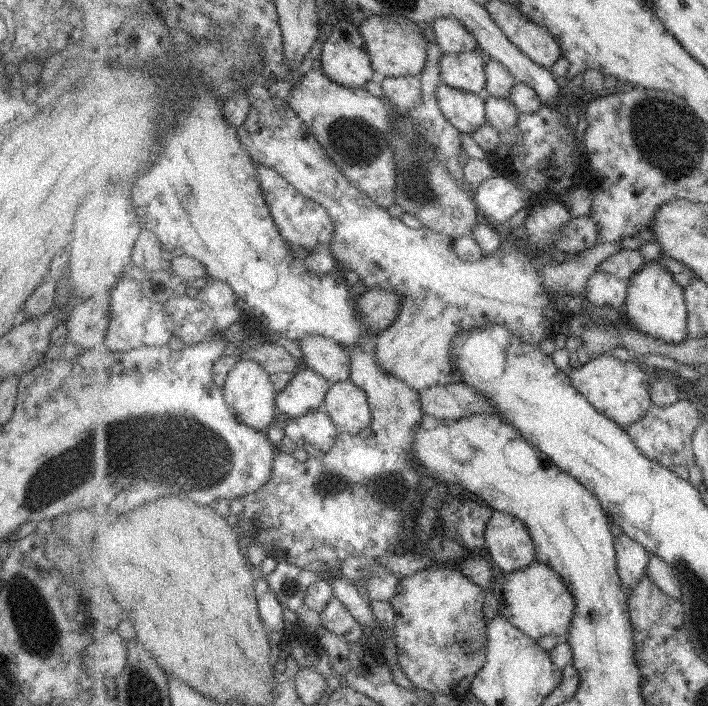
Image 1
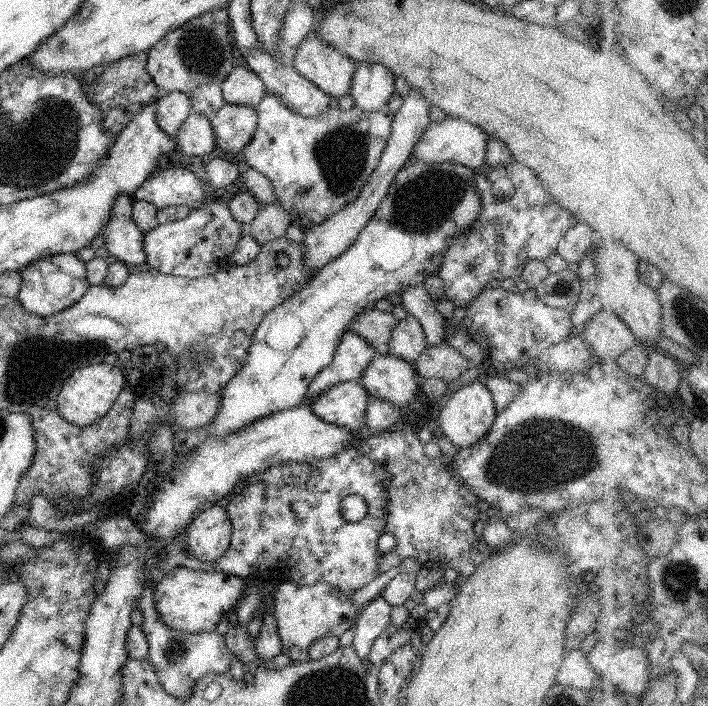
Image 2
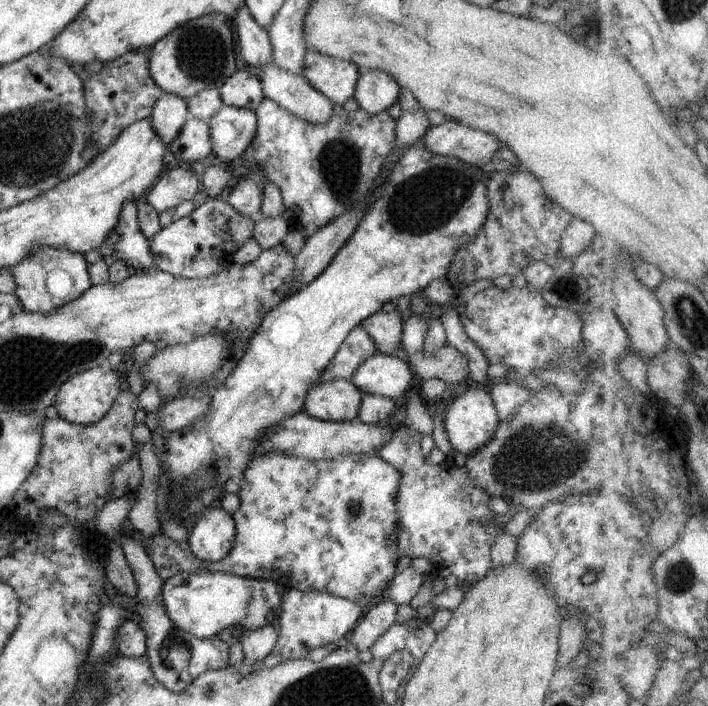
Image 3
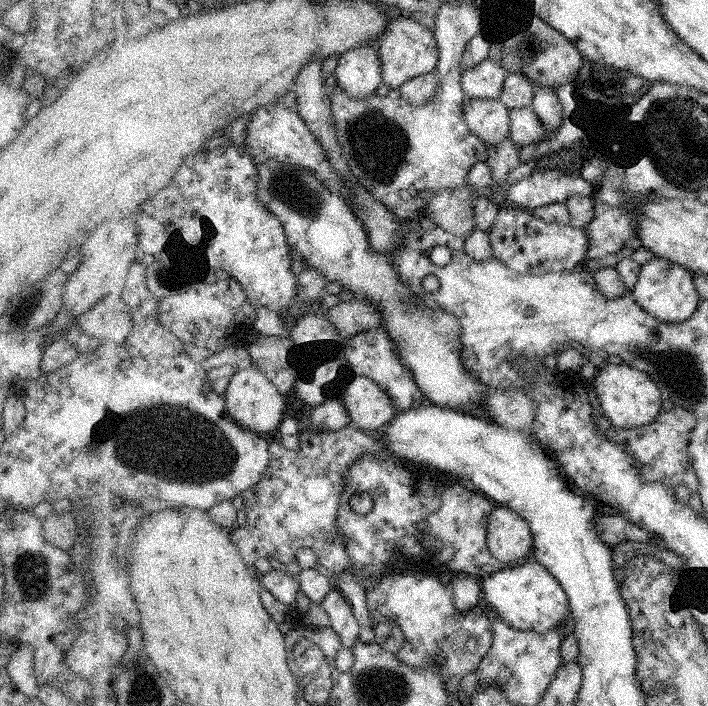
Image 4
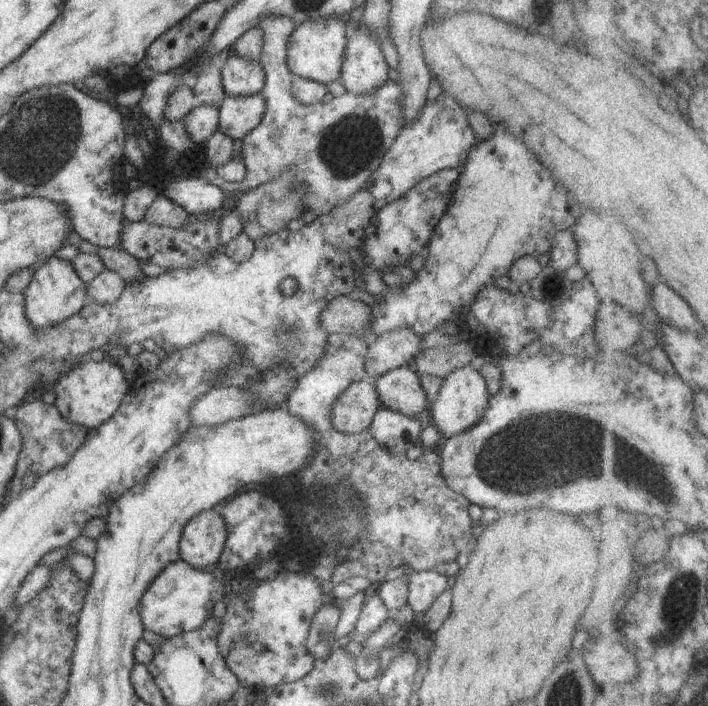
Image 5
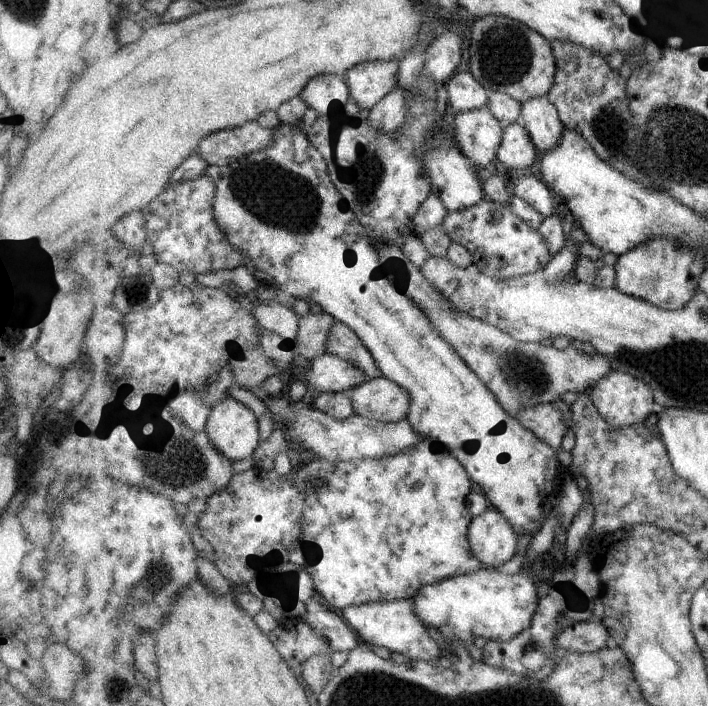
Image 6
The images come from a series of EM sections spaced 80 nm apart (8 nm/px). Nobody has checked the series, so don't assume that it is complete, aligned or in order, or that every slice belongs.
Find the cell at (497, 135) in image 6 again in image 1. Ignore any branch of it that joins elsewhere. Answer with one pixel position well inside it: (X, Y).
(468, 111)

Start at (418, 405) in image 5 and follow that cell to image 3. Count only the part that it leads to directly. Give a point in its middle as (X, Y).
(385, 376)

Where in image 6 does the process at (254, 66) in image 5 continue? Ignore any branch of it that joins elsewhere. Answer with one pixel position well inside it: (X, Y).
(465, 92)

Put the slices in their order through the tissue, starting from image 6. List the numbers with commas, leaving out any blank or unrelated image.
6, 3, 2, 4, 5, 1

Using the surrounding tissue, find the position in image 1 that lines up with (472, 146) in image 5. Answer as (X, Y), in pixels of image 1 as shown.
(235, 146)

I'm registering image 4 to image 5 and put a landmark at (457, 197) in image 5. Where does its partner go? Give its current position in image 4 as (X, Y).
(265, 189)

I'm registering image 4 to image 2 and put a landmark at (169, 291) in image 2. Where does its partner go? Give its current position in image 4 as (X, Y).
(551, 291)

